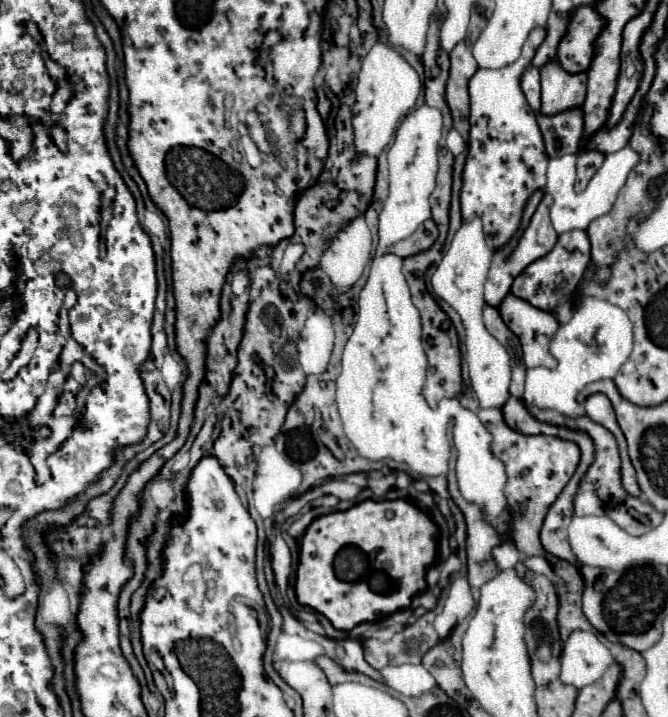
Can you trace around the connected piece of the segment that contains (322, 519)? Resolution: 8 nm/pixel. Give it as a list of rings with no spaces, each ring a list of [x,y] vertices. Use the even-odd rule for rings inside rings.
[[[365,500],[349,510],[319,516],[301,538],[295,582],[297,600],[327,616],[339,630],[351,630],[361,622],[381,620],[411,604],[411,598],[419,592],[419,582],[433,564],[431,560],[435,560],[437,538],[437,524],[407,500]],[[347,544],[367,550],[377,564],[387,564],[393,578],[399,580],[399,590],[393,594],[377,594],[367,584],[339,580],[333,572],[333,558]]]

